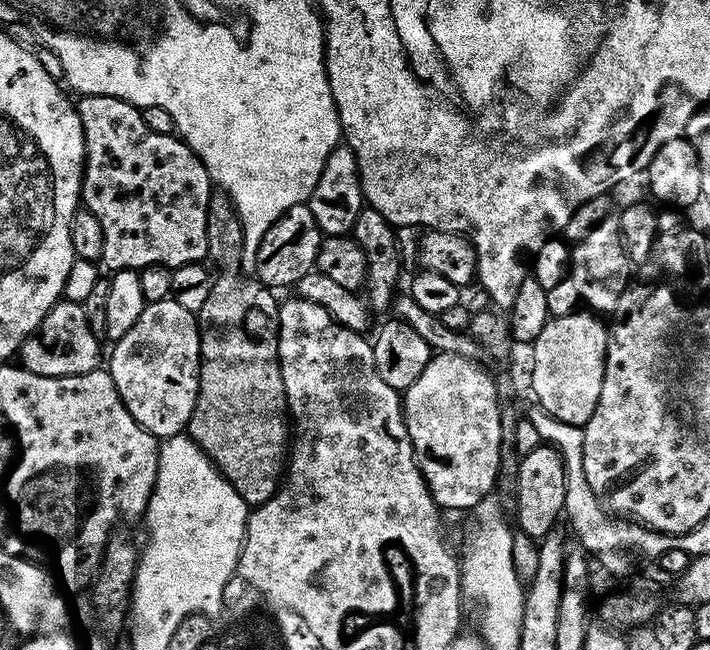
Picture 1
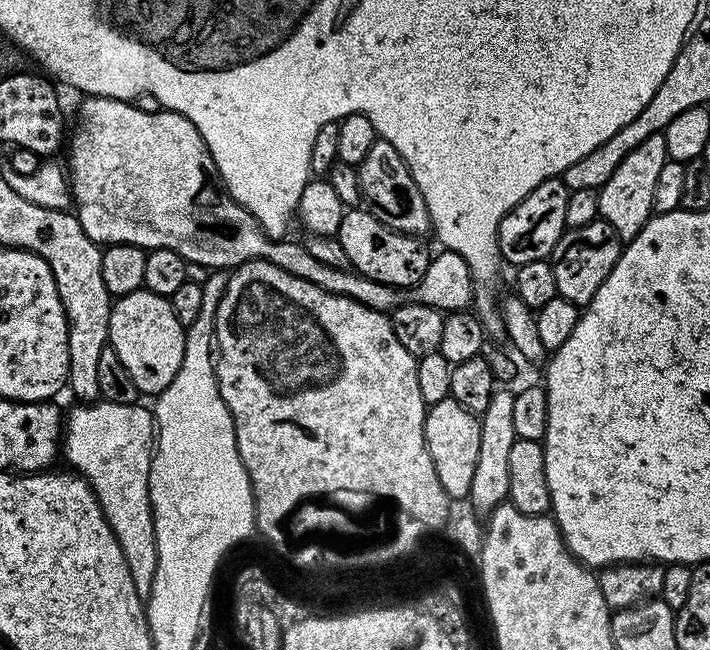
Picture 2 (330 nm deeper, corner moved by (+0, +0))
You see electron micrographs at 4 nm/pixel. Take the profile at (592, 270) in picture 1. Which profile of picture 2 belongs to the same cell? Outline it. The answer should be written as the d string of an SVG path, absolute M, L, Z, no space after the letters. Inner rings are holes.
M656 132L646 138L646 142L634 146L634 150L622 158L618 170L614 170L614 174L610 174L608 181L598 189L599 219L610 222L621 241L633 240L653 215L654 186L658 186L658 174L662 174L662 166L668 159L664 133Z

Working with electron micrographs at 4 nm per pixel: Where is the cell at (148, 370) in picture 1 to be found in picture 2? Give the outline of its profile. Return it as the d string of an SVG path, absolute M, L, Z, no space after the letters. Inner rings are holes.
M147 290L131 292L113 303L110 314L108 344L118 354L126 374L134 378L134 386L149 398L155 398L174 382L178 366L182 366L186 326L174 314L171 299Z

